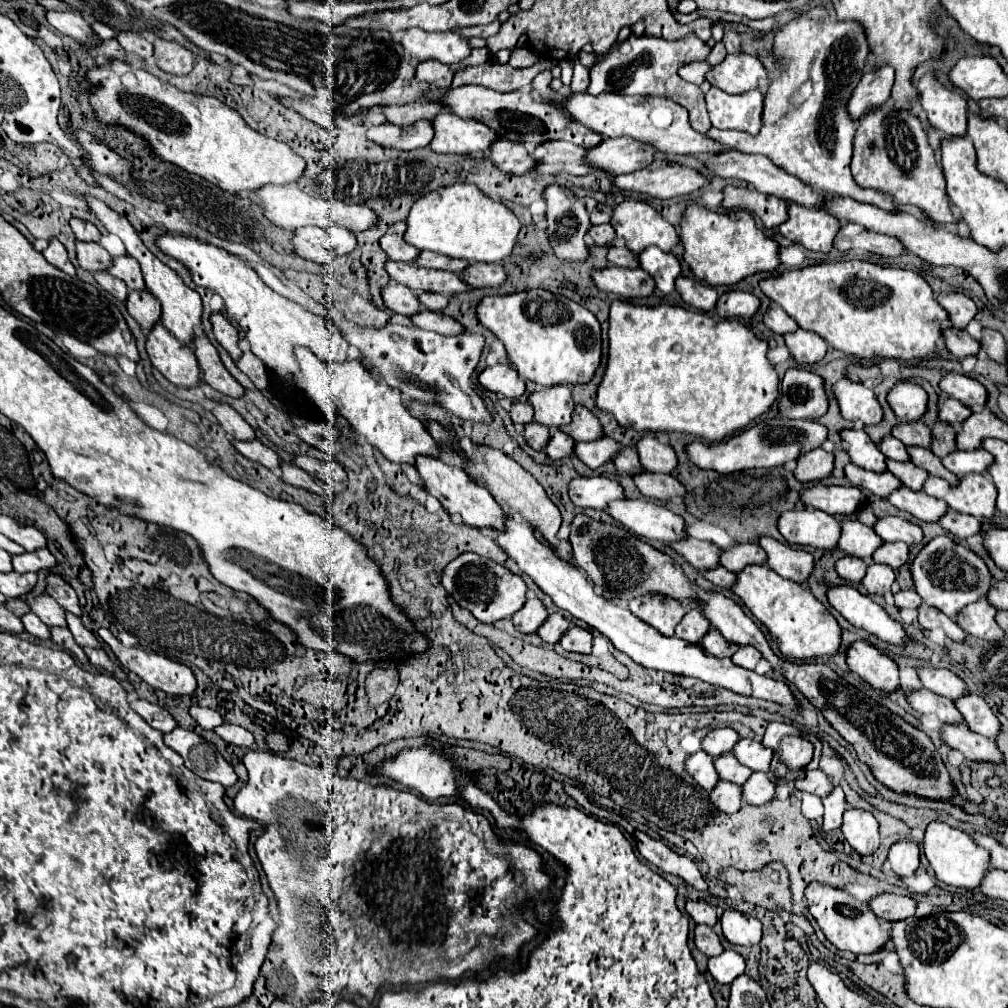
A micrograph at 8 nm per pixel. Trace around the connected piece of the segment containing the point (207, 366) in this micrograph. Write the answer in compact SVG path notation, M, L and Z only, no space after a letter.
M196 334L192 340L198 364L202 368L202 378L216 388L218 392L226 394L226 396L242 396L244 388L230 376L230 372L224 368L218 350L212 346L212 342L208 340L206 334Z

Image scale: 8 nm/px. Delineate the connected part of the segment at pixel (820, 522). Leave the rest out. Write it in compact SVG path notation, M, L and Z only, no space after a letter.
M790 510L778 518L778 530L790 544L836 548L840 538L840 524L834 516L820 510Z

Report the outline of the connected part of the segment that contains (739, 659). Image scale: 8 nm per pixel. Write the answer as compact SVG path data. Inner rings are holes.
M740 646L738 652L732 656L732 662L734 664L740 664L742 668L754 670L756 664L760 662L760 658L762 658L762 654L754 646Z

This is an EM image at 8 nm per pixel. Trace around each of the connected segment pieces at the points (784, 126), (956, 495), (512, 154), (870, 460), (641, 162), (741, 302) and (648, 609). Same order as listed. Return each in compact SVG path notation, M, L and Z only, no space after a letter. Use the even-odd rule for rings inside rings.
M816 6L776 30L772 52L782 64L782 72L770 82L764 94L760 132L752 136L742 130L710 128L708 136L726 148L768 156L776 166L784 168L788 174L800 176L802 182L818 192L850 196L886 212L898 212L900 208L890 194L858 186L850 172L856 128L846 112L846 104L870 56L862 24L854 24L854 20L840 22L824 6Z
M984 474L960 476L956 486L950 486L946 480L938 476L928 476L924 484L924 492L944 500L952 510L962 514L986 516L986 518L994 514L996 488L992 480Z
M506 138L492 144L488 158L500 170L512 172L512 174L524 174L524 172L530 172L538 166L538 160L530 156L530 152L524 148L522 142L512 142Z
M840 430L840 436L848 446L848 456L850 460L872 472L884 472L886 470L886 456L878 450L878 446L870 440L870 436L864 430Z
M608 138L590 150L588 162L612 176L618 176L646 168L652 164L654 154L656 148L650 148L650 144L638 144L638 140L626 138Z
M726 290L716 304L716 312L720 318L750 318L760 306L760 300L750 294L750 292L742 292L742 290Z
M640 596L630 602L630 612L664 636L674 636L678 622L688 610L668 596Z

